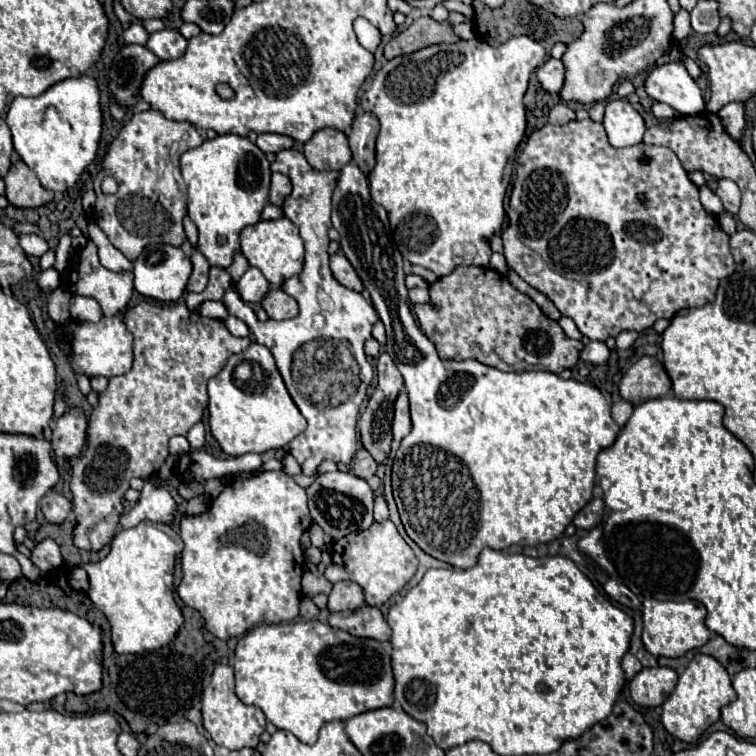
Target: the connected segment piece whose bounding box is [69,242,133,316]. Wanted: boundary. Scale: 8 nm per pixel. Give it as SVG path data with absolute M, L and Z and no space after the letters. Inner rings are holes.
M89 242L83 250L79 250L75 254L75 258L71 260L71 272L69 272L69 280L71 280L71 290L79 296L89 296L95 298L105 316L115 316L119 314L121 308L127 306L131 294L133 294L133 272L111 272L107 268L103 268L99 264L97 258L97 246L93 242Z

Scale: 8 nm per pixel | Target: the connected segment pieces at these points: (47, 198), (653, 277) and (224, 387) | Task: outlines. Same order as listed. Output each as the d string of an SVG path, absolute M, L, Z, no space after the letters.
M23 162L13 164L3 180L7 186L5 196L9 204L17 208L39 208L53 200L53 192L47 192L39 184L35 172L31 172L31 168L27 168Z
M591 118L587 120L573 120L563 126L553 126L545 124L539 130L533 130L527 136L527 142L523 150L519 152L517 166L515 166L515 180L513 180L513 190L511 190L511 202L509 202L509 224L503 230L503 246L505 246L505 260L507 266L517 272L529 286L545 294L561 312L561 316L573 318L577 324L579 332L591 340L605 342L607 338L617 338L617 334L625 330L633 332L643 332L653 326L655 320L667 318L671 320L677 312L681 310L691 310L691 308L703 308L703 304L715 300L715 290L719 280L727 278L729 274L735 272L735 260L729 250L729 234L723 232L719 226L717 218L711 216L701 200L699 200L699 188L691 182L687 176L685 168L681 166L679 158L675 152L671 152L665 146L649 146L649 144L635 144L627 148L613 148L607 140L605 128L601 122L593 122Z
M257 342L239 354L233 354L217 376L209 380L209 428L227 456L249 452L267 452L285 448L307 420L291 400L271 352Z

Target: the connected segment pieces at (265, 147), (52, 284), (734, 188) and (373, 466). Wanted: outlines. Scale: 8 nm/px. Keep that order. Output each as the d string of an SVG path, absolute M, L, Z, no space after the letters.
M259 134L257 136L257 146L263 152L281 152L285 148L291 148L295 144L293 138L283 136L283 134Z
M49 268L45 272L41 272L39 276L39 282L37 282L37 288L39 292L45 292L45 294L51 294L55 288L59 286L59 274L55 268Z
M721 178L721 180L717 182L717 190L715 190L715 192L717 192L717 196L721 198L725 210L735 216L735 214L739 212L739 204L741 204L741 190L739 190L739 186L737 186L733 180Z
M359 448L355 458L351 460L349 472L353 472L355 476L363 480L371 480L375 476L375 470L377 470L377 462L371 458L371 454L365 448Z

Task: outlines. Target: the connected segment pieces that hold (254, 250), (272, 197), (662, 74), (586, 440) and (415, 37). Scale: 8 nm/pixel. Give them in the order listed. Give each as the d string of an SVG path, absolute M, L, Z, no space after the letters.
M287 218L259 220L257 224L243 228L241 252L249 260L249 264L259 268L273 286L281 286L287 278L299 274L303 268L303 240L297 226Z
M273 172L271 176L271 194L269 194L269 202L275 206L281 206L283 200L291 194L291 180L281 174L281 172Z
M669 62L659 68L651 68L645 74L645 92L659 102L669 104L683 116L697 114L705 110L705 102L699 86L687 74L685 66L679 62Z
M347 164L341 170L341 176L337 180L335 192L333 192L333 226L337 228L337 232L341 234L341 250L345 252L347 260L353 264L353 268L357 270L359 278L363 280L365 288L371 294L371 300L375 304L375 310L379 312L381 322L385 324L387 330L387 352L391 354L395 366L399 368L403 380L405 380L405 388L409 394L409 402L411 402L411 432L401 440L401 446L395 454L393 460L393 476L391 476L391 484L393 484L393 496L397 502L397 510L401 514L401 522L405 526L405 532L409 534L409 538L429 556L443 560L455 568L471 568L477 564L477 558L481 554L481 550L485 546L491 546L495 550L505 550L513 544L519 546L537 546L543 542L553 542L555 538L559 538L567 524L573 520L573 516L591 500L591 490L595 484L595 460L599 456L599 452L603 448L607 448L607 444L611 444L611 440L615 440L613 436L613 424L615 420L611 418L611 406L607 404L607 400L603 398L603 394L589 384L577 382L573 378L563 380L553 372L501 372L497 368L485 366L479 360L451 360L451 358L441 358L437 356L435 346L431 344L431 340L419 330L411 308L407 304L407 286L405 286L405 272L403 272L403 258L401 252L397 250L397 246L391 240L391 228L389 228L389 220L387 220L387 212L385 208L381 208L379 204L375 204L371 200L369 194L369 182L365 178L365 174L357 168L357 164Z
M423 16L389 40L389 44L385 46L385 58L391 60L395 56L403 56L403 54L411 54L415 50L427 48L431 44L457 42L457 40L459 36L451 30L451 24L447 22L439 24L429 16Z

